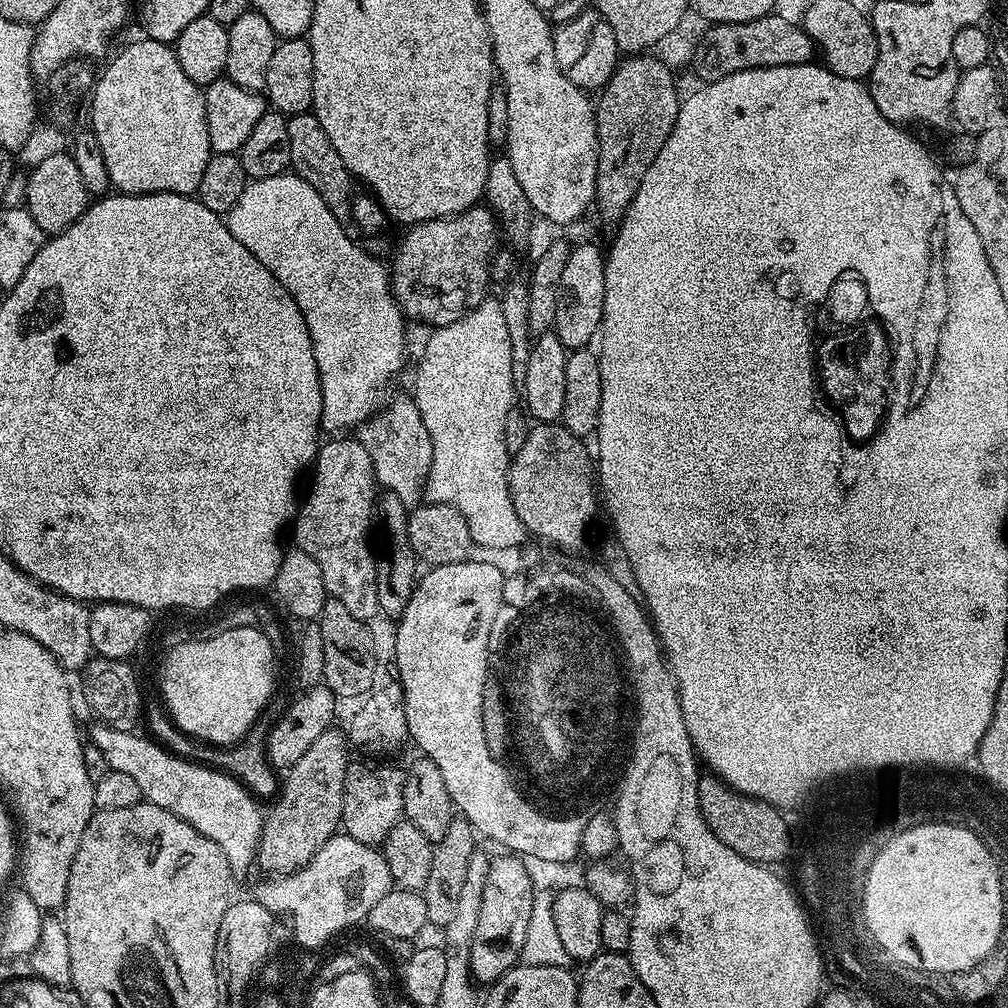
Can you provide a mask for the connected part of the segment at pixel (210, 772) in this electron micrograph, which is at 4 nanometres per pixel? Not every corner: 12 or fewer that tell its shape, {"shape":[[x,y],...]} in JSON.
{"shape":[[103,722],[111,771],[253,867],[262,808],[235,776]]}

